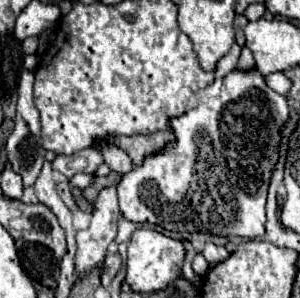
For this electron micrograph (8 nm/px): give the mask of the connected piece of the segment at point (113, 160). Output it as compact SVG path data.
M115 144L103 146L103 148L101 148L101 154L103 154L105 164L109 164L111 170L115 170L115 172L119 172L119 174L127 174L127 172L133 170L133 164L131 164L129 156L127 156L121 148L117 148Z

